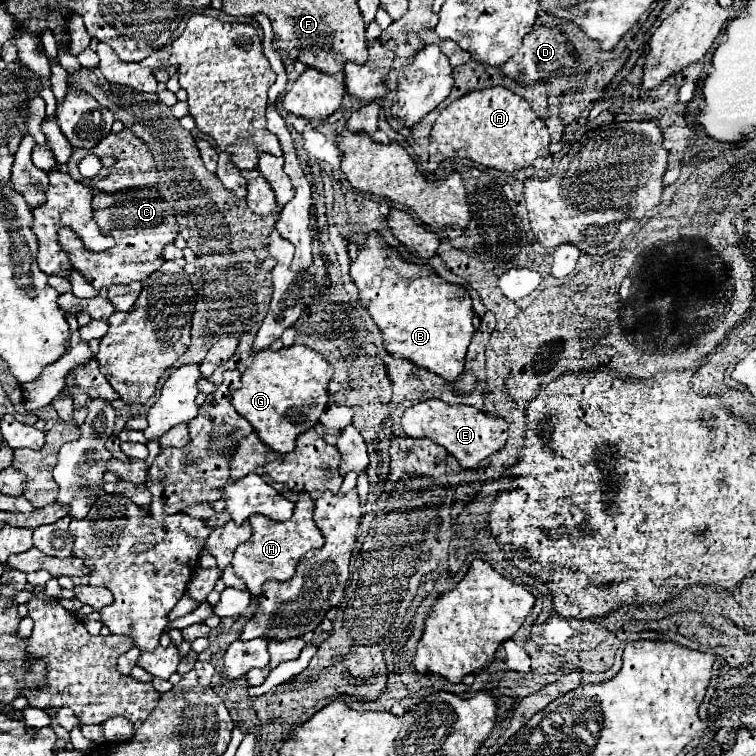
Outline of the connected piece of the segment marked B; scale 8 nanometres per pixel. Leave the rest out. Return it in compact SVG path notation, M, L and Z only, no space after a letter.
M371 232L365 248L359 250L357 260L351 262L351 280L359 288L361 302L367 306L371 318L379 326L383 340L385 340L385 350L395 356L395 358L405 358L413 362L415 366L421 366L433 374L439 374L443 380L453 382L465 366L465 354L469 348L469 342L475 334L473 328L473 304L471 296L463 286L449 284L443 278L439 278L427 264L409 264L405 262L395 248L389 248L381 242L377 232Z

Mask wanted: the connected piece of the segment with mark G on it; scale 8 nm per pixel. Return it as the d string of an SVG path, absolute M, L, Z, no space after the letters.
M293 344L277 352L257 352L251 368L241 376L243 386L233 392L231 404L245 420L249 420L263 444L275 452L287 454L295 448L297 436L311 430L319 422L319 416L325 412L329 404L327 384L331 378L331 364L319 352L307 346Z

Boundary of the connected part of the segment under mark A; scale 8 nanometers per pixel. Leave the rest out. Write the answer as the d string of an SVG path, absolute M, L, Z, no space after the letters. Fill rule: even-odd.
M503 86L469 92L445 108L431 130L429 154L431 172L435 172L441 162L449 158L469 158L485 168L503 172L513 172L527 166L541 170L553 168L549 152L549 130L545 122L535 116L535 112L521 96Z

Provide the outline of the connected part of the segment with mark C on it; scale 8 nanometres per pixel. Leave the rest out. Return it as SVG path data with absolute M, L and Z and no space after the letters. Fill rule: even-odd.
M189 172L185 180L159 180L157 188L129 188L115 194L99 192L93 198L95 220L101 232L115 238L115 246L99 254L85 252L85 248L79 248L79 240L77 236L73 236L73 232L69 232L69 228L61 228L59 240L65 252L69 252L73 268L81 272L95 288L105 288L111 284L131 284L135 280L141 282L161 268L161 264L165 262L163 248L175 242L179 234L177 212L171 202L165 200L165 196L213 196L223 192L225 188L215 174L197 176L197 172Z

